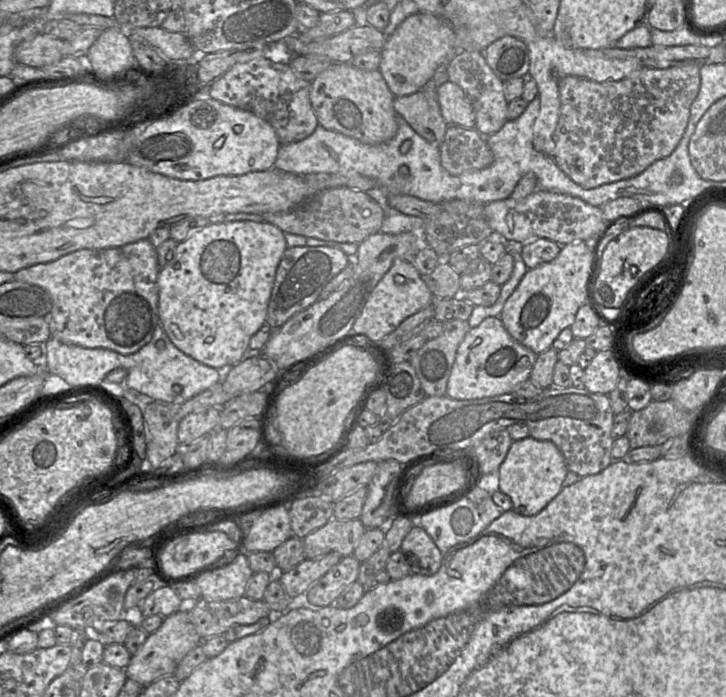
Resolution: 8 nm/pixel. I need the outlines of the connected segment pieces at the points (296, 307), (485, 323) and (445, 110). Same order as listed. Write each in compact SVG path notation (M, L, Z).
M328 246L288 247L278 264L275 281L267 308L266 323L272 329L279 329L288 319L315 303L324 286L349 263L350 257L339 248Z
M499 316L486 317L479 325L470 328L459 344L447 381L446 395L456 400L470 400L511 393L517 384L529 379L536 356L509 334Z
M450 80L436 88L437 101L445 122L465 128L475 128L475 112L463 89Z

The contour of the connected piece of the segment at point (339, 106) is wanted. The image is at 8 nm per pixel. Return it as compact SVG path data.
M333 62L311 81L309 97L318 123L328 130L369 145L386 142L397 133L395 96L379 69L366 71L351 63Z

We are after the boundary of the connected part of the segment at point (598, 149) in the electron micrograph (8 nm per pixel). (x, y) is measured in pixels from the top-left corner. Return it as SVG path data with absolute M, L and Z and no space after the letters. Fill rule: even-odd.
M700 66L665 69L643 67L619 81L595 82L587 78L559 78L560 114L552 135L550 157L575 183L583 188L636 176L656 160L669 156L679 144L688 124L690 106L700 88Z

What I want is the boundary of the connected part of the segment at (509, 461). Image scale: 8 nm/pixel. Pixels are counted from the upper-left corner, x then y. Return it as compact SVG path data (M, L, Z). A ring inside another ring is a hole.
M528 436L512 442L499 466L499 490L511 498L513 510L525 516L536 515L559 494L567 472L565 458L552 441Z

